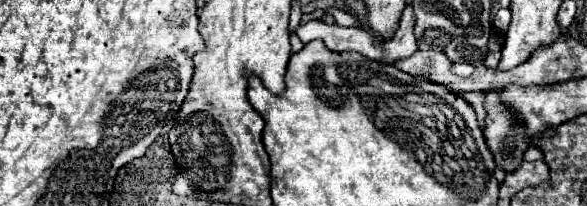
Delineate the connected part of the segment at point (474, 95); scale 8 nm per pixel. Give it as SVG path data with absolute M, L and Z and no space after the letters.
M462 92L460 96L474 106L474 110L478 114L478 122L482 126L484 118L486 118L486 110L484 110L484 96L486 96L486 92Z

